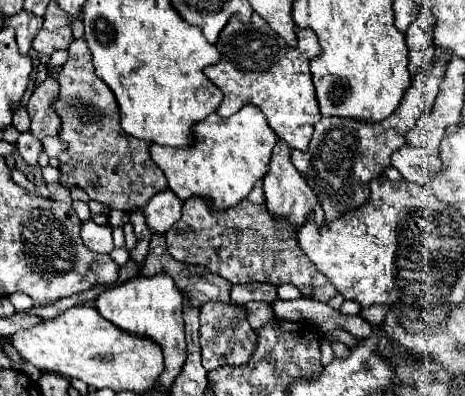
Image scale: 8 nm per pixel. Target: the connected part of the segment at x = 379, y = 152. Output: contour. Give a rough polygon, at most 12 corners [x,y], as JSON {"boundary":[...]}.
{"boundary":[[444,61],[380,123],[322,117],[292,163],[332,223],[370,199],[434,105]]}

